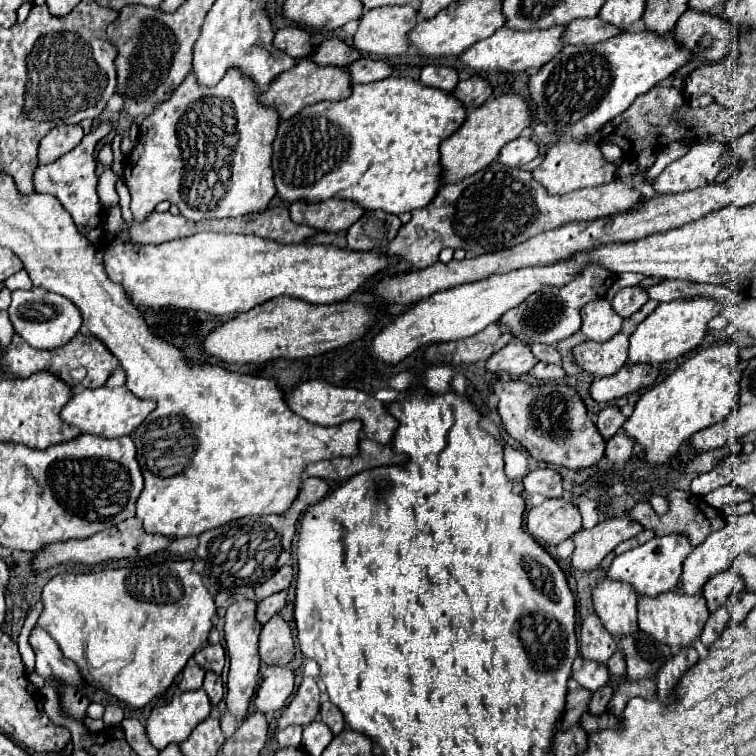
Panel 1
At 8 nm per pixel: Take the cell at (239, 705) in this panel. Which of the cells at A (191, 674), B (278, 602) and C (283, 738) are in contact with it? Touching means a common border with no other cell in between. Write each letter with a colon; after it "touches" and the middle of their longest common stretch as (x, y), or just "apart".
A: apart
B: touches (255, 614)
C: apart

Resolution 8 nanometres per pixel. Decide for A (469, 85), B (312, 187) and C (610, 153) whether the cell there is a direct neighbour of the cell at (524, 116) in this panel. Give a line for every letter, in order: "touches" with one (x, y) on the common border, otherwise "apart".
A: touches (480, 104)
B: touches (441, 143)
C: apart

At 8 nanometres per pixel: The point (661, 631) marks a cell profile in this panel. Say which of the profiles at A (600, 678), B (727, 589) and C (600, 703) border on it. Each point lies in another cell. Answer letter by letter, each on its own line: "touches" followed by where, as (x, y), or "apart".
A: apart
B: touches (705, 601)
C: apart

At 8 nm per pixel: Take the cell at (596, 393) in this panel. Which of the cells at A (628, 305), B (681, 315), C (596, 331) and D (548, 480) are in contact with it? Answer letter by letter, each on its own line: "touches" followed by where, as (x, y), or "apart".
A: apart
B: touches (644, 362)
C: apart
D: apart

